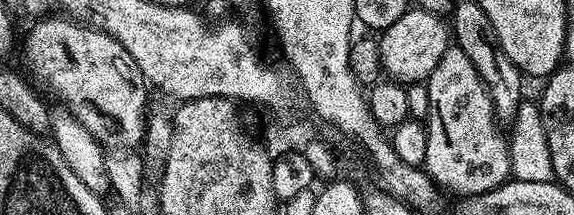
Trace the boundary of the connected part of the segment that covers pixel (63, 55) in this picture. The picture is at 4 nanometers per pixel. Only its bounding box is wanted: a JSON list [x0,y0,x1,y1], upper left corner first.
[24,17,149,148]

